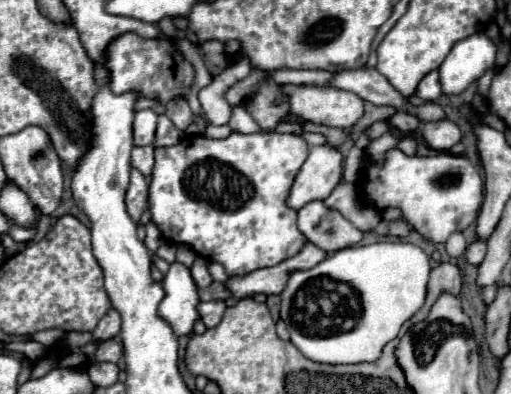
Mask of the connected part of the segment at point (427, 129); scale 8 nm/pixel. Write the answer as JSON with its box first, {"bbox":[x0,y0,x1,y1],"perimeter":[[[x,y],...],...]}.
{"bbox":[422,119,460,151],"perimeter":[[[448,119],[436,121],[436,123],[424,123],[422,137],[428,143],[430,149],[436,151],[448,151],[452,145],[460,141],[460,127]]]}

